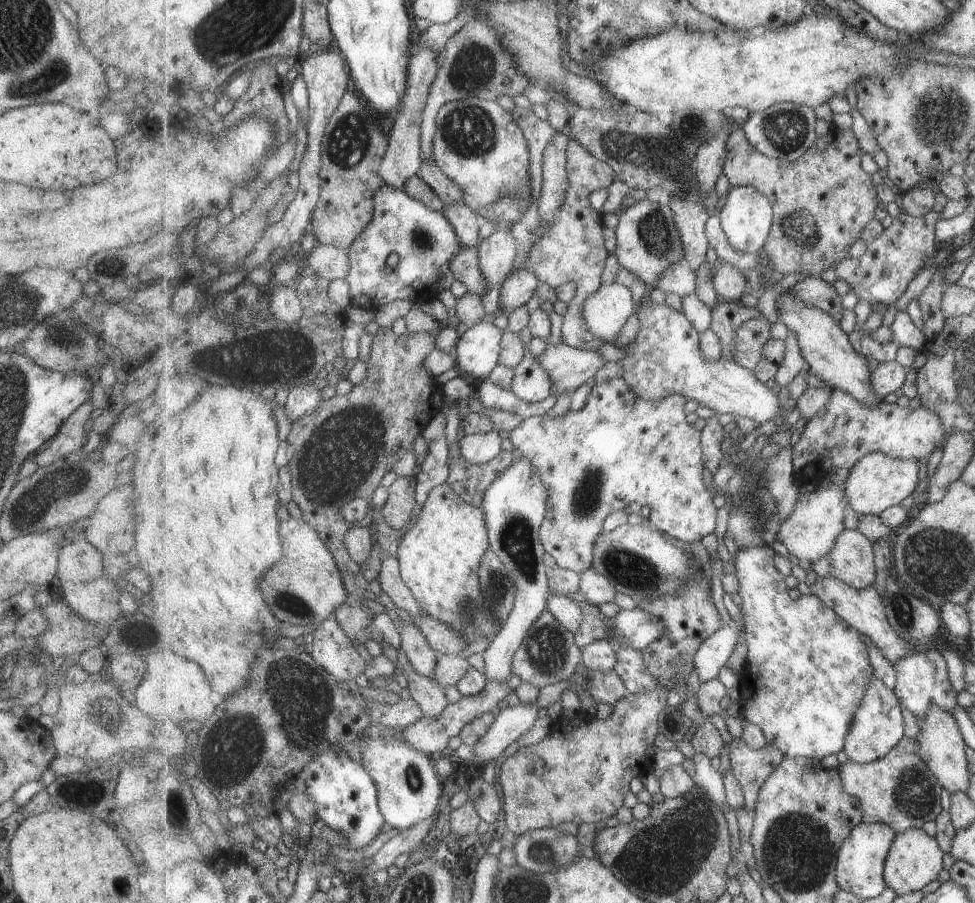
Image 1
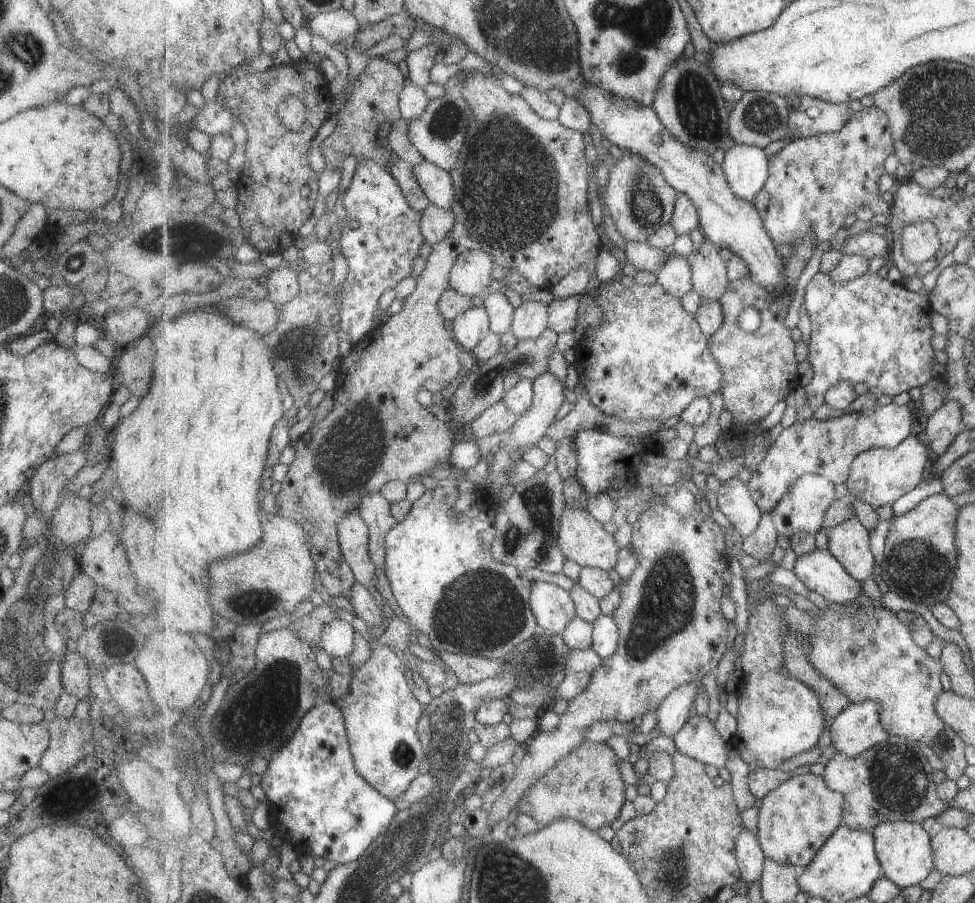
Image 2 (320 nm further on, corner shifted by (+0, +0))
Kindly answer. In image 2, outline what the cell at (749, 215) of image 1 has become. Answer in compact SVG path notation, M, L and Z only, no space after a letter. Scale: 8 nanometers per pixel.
M735 143L725 152L722 165L739 198L754 202L769 178L769 161L766 150L755 145Z

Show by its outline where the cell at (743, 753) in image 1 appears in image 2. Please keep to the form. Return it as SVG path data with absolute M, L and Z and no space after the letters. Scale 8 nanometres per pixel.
M693 714L689 717L673 740L679 752L714 766L717 770L725 768L729 760L726 740L706 715Z

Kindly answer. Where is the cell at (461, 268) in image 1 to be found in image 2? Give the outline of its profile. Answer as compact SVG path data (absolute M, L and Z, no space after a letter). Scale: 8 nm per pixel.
M431 203L423 212L422 233L426 242L431 246L445 240L445 237L453 230L456 216L451 209L441 208Z

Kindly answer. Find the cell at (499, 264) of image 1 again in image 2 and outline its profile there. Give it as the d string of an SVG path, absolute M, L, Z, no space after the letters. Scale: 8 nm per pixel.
M465 251L454 264L450 286L464 295L484 297L483 290L493 280L491 272L496 262L485 251Z

